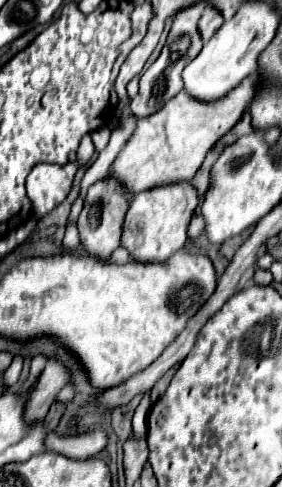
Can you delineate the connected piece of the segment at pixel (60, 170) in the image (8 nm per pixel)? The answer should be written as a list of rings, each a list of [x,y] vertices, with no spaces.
[[[82,137],[76,161],[68,165],[58,163],[38,163],[32,167],[26,179],[26,191],[32,202],[32,213],[41,218],[50,213],[58,203],[62,203],[70,191],[74,176],[81,165],[88,163],[94,155],[94,145],[90,137]]]

